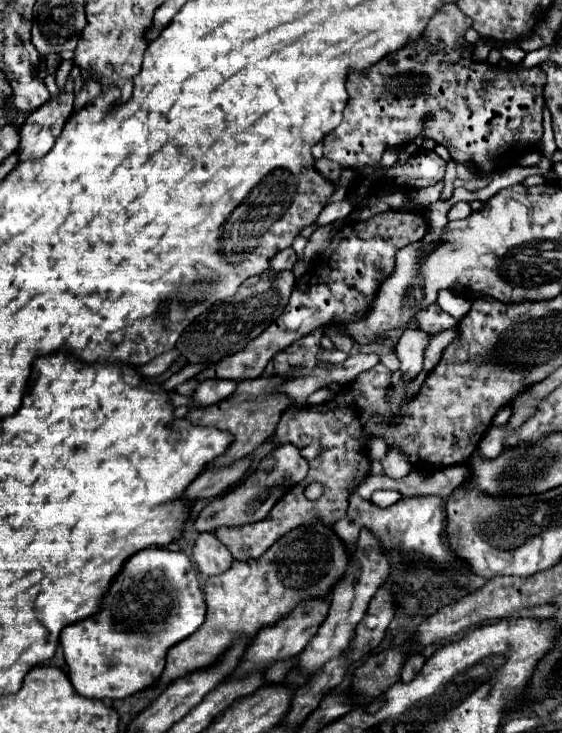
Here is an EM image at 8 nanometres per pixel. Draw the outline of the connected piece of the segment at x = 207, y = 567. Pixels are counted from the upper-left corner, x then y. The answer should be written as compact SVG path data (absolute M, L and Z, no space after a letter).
M200 533L200 537L194 543L192 555L196 569L202 577L214 577L226 573L234 561L230 551L212 533Z

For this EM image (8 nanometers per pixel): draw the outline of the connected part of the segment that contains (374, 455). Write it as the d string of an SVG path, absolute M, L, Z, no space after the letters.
M374 438L368 442L369 457L374 460L381 460L388 450L388 446L382 439Z

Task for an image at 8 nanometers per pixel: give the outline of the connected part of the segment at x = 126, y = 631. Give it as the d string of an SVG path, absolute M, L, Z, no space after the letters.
M158 547L134 553L114 577L100 601L100 611L62 629L60 645L68 665L68 677L76 693L90 699L126 699L154 685L164 671L166 651L192 635L206 615L204 594L199 587L198 573L184 553Z

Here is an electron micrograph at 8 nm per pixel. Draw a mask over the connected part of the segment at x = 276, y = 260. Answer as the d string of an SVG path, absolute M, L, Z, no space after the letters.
M292 247L276 253L276 257L270 259L270 273L280 273L280 271L286 271L286 269L292 269L296 263L296 253Z

